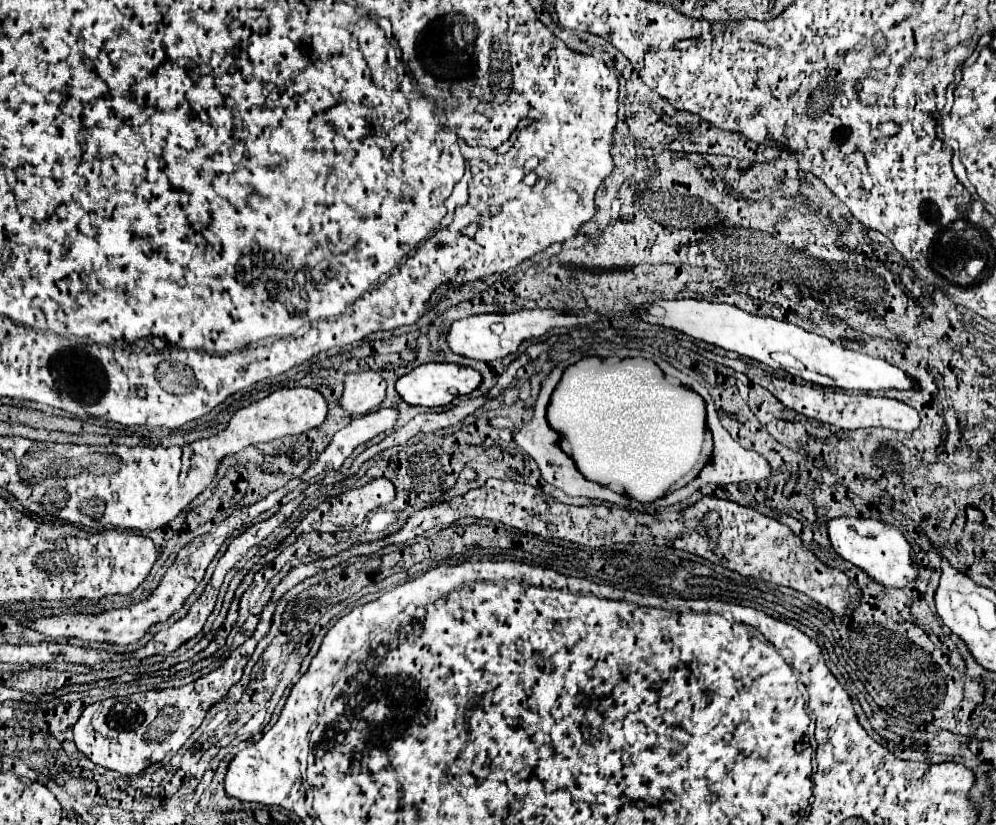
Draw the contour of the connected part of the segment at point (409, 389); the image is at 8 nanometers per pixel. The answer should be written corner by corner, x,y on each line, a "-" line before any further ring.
423,364
417,366
415,370
411,370
409,374
401,376
395,384
397,394
401,396
401,400
409,406
447,406
453,402
453,398
463,396
473,392
477,386
481,384
481,374
473,368
465,368
465,366
457,366
457,364

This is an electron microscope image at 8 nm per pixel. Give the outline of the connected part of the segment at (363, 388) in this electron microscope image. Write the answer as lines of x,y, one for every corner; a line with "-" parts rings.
351,372
345,378
345,394
341,398
341,408
351,416
363,416
377,410
385,398
385,380
373,372

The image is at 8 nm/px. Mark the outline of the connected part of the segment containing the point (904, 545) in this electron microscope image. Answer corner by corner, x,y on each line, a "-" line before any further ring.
831,518
827,520
829,540
835,552
855,564
857,568
865,570
875,582
889,586
889,588
903,588
907,586
917,574
917,560
913,548
905,540
899,528
875,518

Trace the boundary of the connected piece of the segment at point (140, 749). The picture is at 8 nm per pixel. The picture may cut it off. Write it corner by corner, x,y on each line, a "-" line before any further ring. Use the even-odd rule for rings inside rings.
251,646
235,648
219,668
181,688
137,692
125,698
115,696
85,706
73,728
77,748
97,766
121,772
125,776
139,774
147,766
161,762
185,744
185,740
201,726
207,710
217,704
235,682
239,682
253,650
255,648

